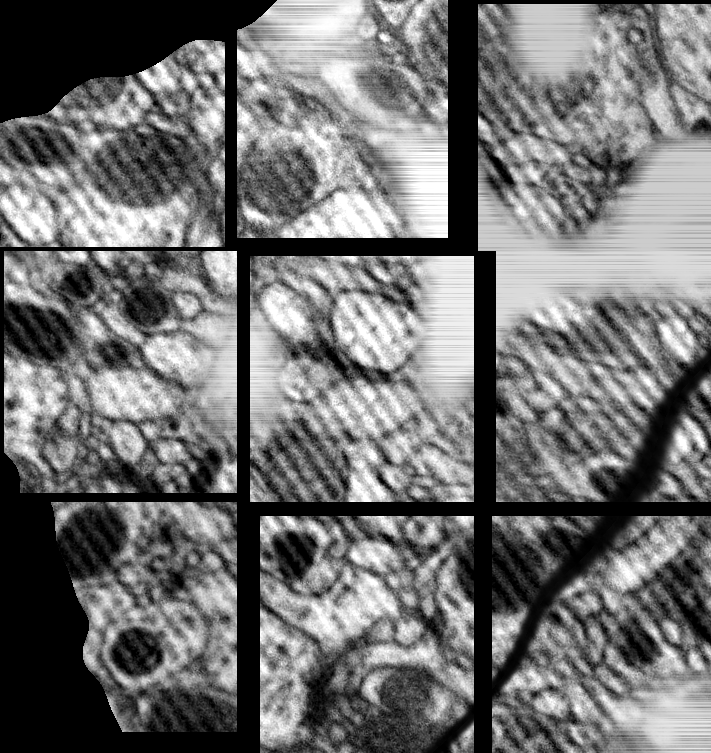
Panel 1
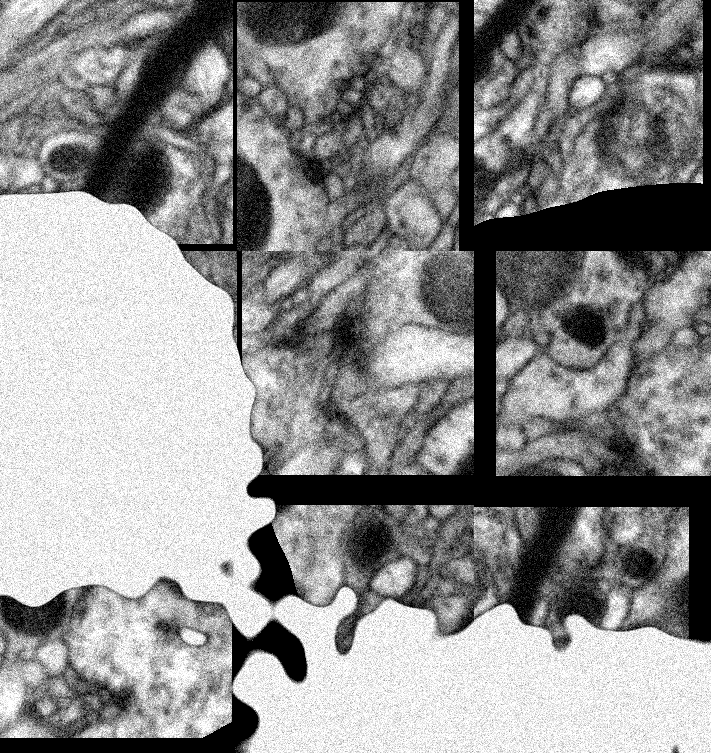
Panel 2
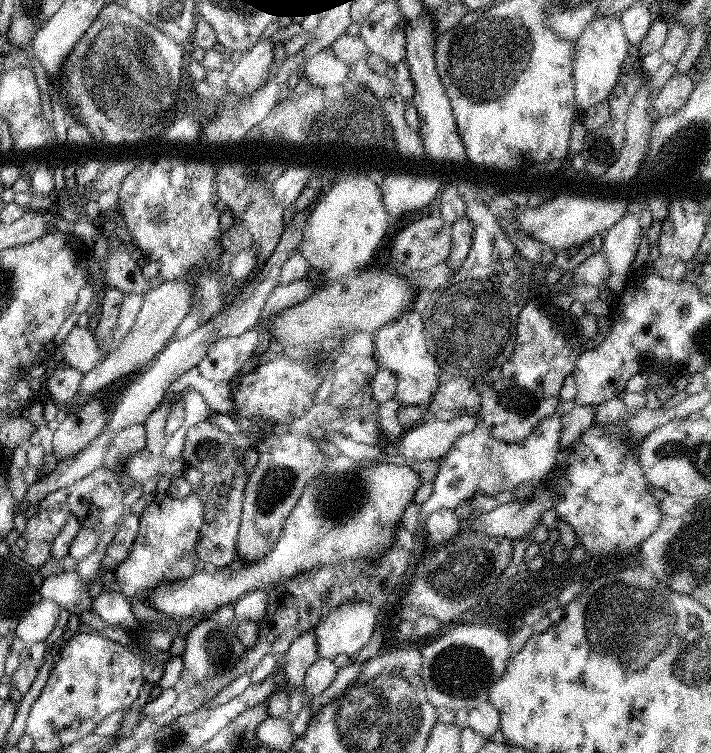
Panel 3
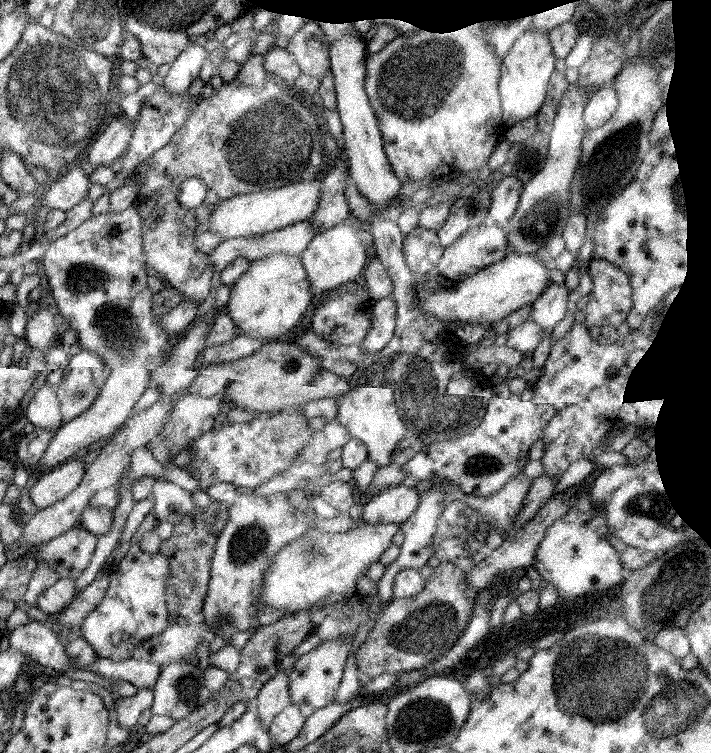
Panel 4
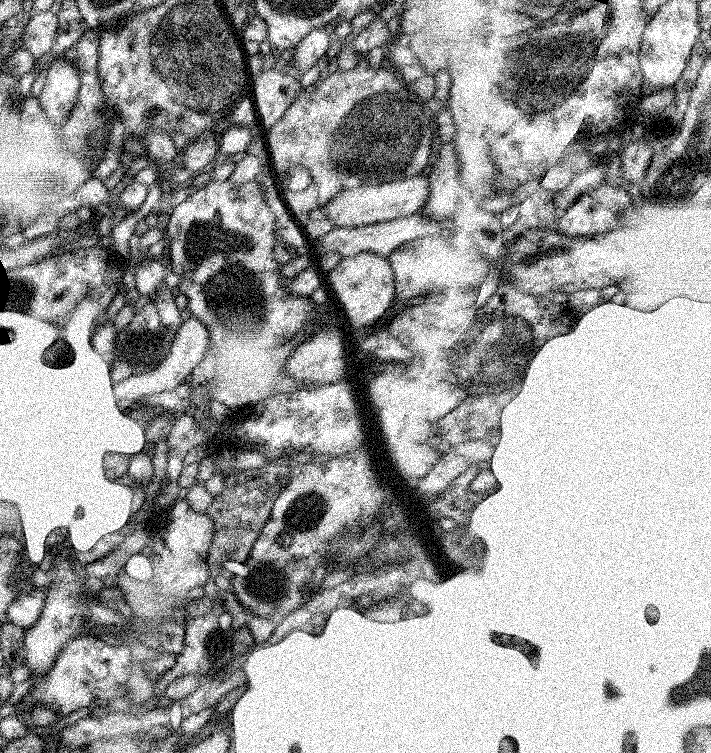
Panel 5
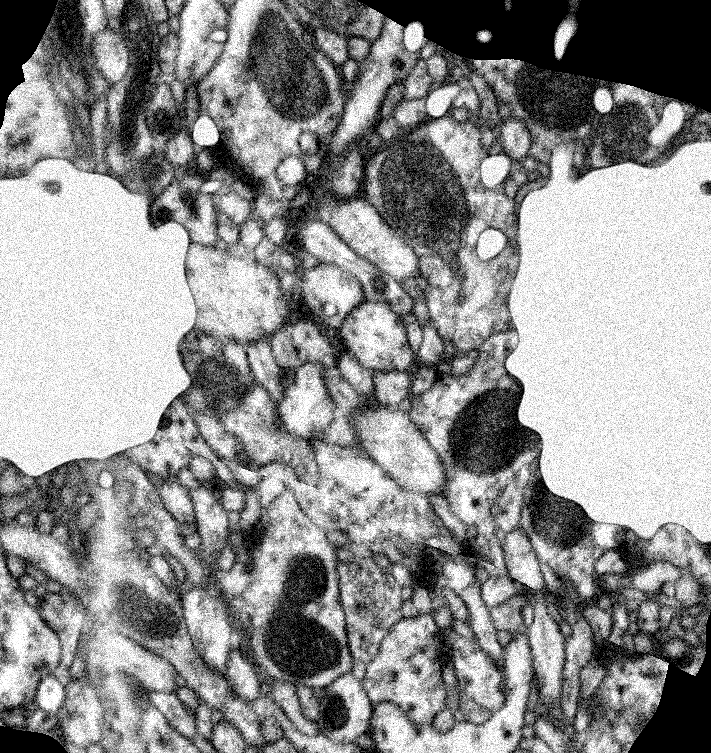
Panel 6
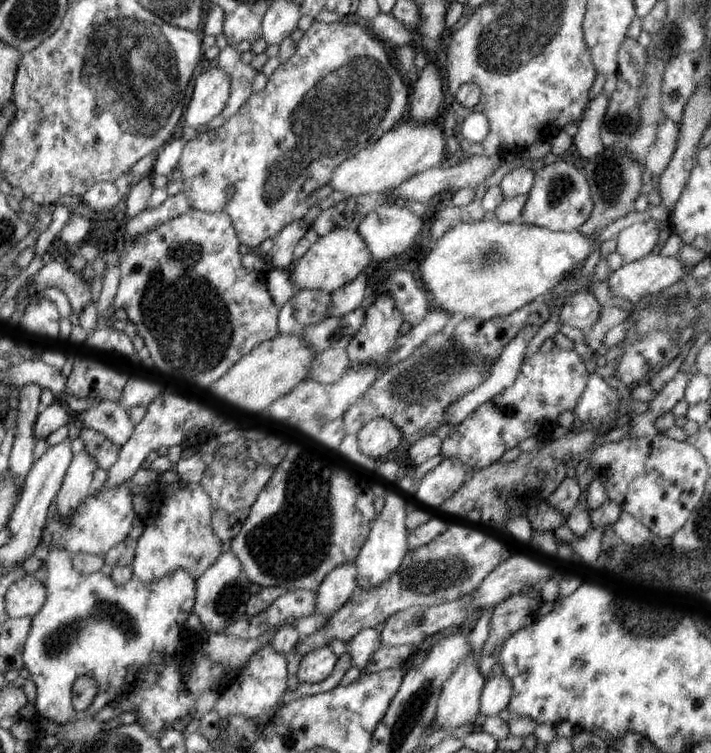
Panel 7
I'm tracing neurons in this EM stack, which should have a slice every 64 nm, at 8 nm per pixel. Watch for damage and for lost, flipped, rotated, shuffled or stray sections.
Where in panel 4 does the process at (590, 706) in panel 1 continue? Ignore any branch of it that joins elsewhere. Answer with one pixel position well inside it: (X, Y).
(274, 697)

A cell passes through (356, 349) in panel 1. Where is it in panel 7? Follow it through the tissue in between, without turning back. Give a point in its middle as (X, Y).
(336, 257)

